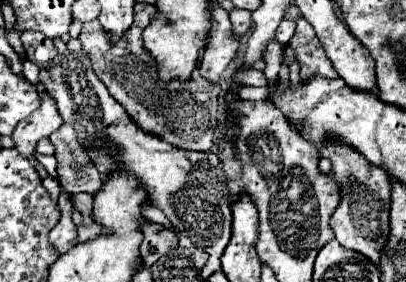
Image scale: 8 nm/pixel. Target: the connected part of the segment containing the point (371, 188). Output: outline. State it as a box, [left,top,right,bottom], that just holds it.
[320,142,390,266]

